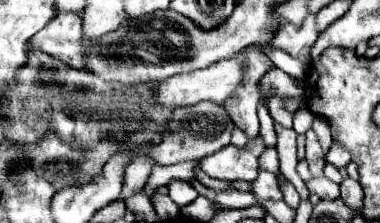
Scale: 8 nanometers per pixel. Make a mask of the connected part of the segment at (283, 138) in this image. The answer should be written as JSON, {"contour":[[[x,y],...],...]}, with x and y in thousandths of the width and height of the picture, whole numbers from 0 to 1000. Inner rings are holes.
{"contour":[[[724,556],[729,592],[729,673],[734,673],[734,726],[739,726],[739,780],[766,807],[792,870],[792,888],[813,888],[813,852],[792,789],[782,780],[782,592],[771,574],[745,574],[739,556]]]}

